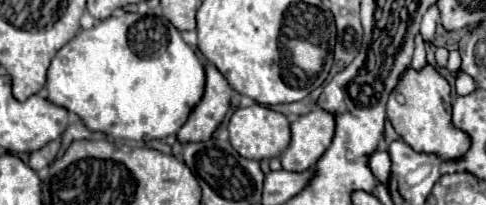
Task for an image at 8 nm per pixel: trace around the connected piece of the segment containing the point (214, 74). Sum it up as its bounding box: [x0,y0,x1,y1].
[177,64,231,144]

